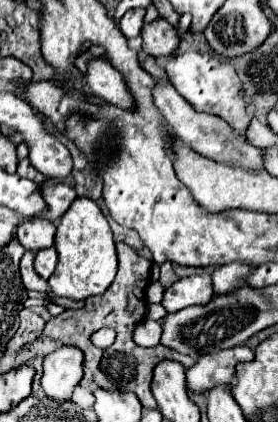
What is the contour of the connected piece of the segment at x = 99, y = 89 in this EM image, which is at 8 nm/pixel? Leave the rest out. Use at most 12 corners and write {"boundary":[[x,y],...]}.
{"boundary":[[106,57],[88,61],[90,95],[134,109],[124,77]]}

